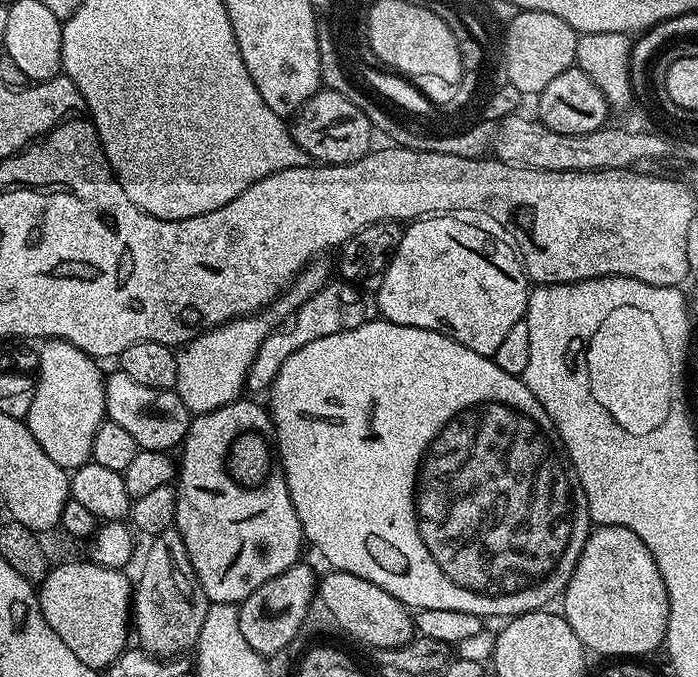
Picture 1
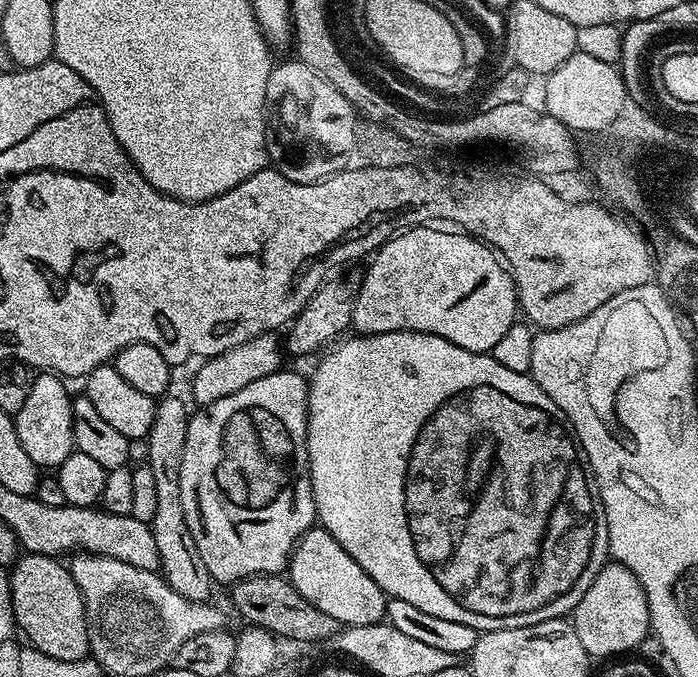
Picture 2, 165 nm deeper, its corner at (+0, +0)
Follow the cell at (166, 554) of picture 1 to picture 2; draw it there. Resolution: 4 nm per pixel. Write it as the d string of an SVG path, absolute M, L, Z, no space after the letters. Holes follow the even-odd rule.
M168 394L157 403L156 417L146 437L148 460L146 467L154 474L158 502L151 522L154 542L158 545L160 572L165 582L187 600L207 601L214 587L212 575L206 570L206 562L194 546L194 534L186 526L186 514L182 514L182 450L186 450L186 430L190 408L178 397Z

